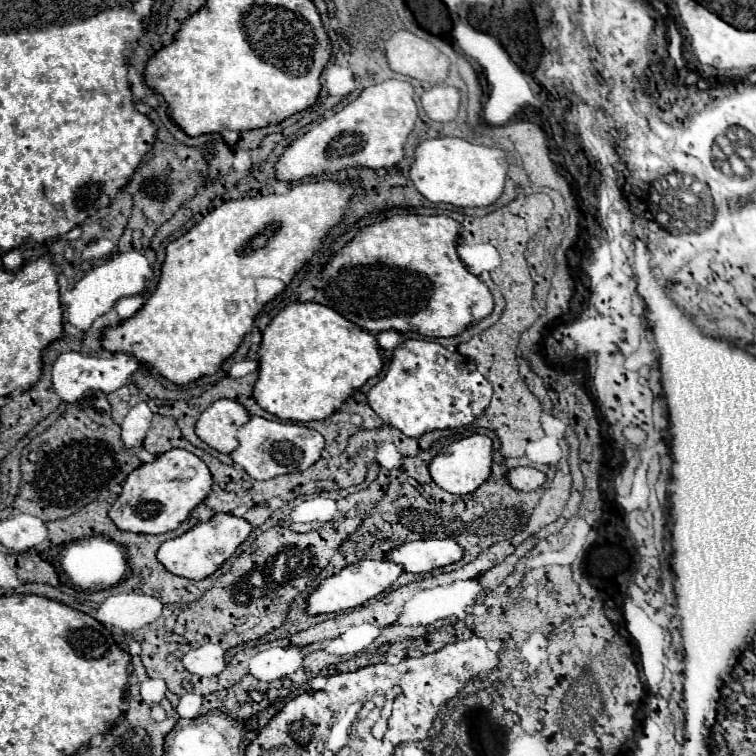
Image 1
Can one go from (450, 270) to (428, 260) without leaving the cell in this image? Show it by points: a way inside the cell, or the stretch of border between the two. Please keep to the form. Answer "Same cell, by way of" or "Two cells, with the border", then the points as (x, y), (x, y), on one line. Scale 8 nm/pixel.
Same cell, by way of (438, 263)

